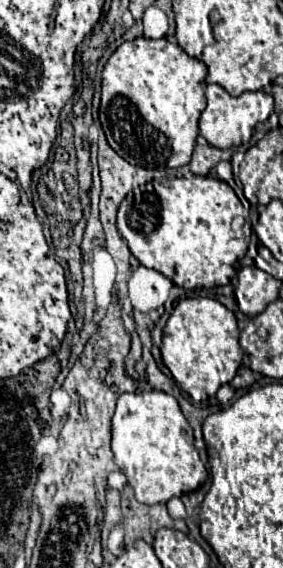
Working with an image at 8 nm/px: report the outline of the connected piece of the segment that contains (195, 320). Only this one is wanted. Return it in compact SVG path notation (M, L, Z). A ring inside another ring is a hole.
M184 298L176 304L164 326L160 352L178 386L196 402L208 400L222 384L228 384L234 378L238 366L242 364L236 316L218 300Z

